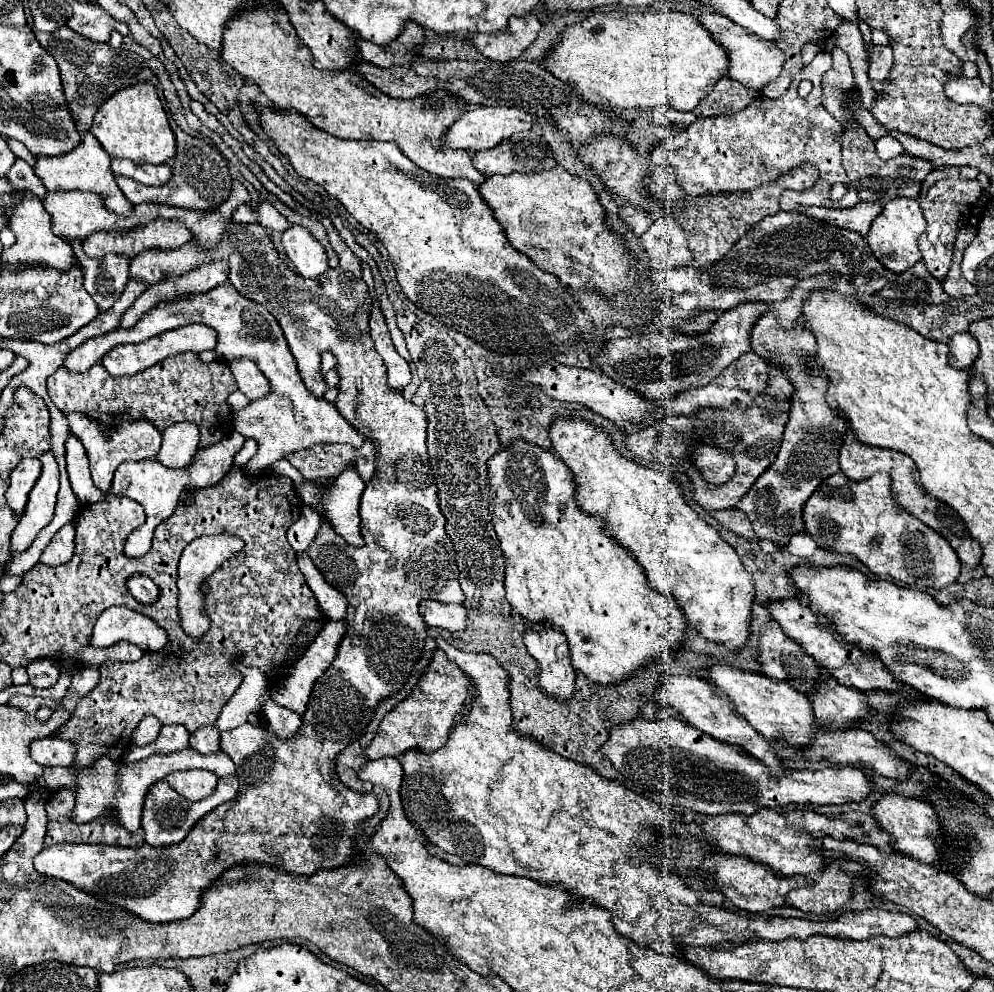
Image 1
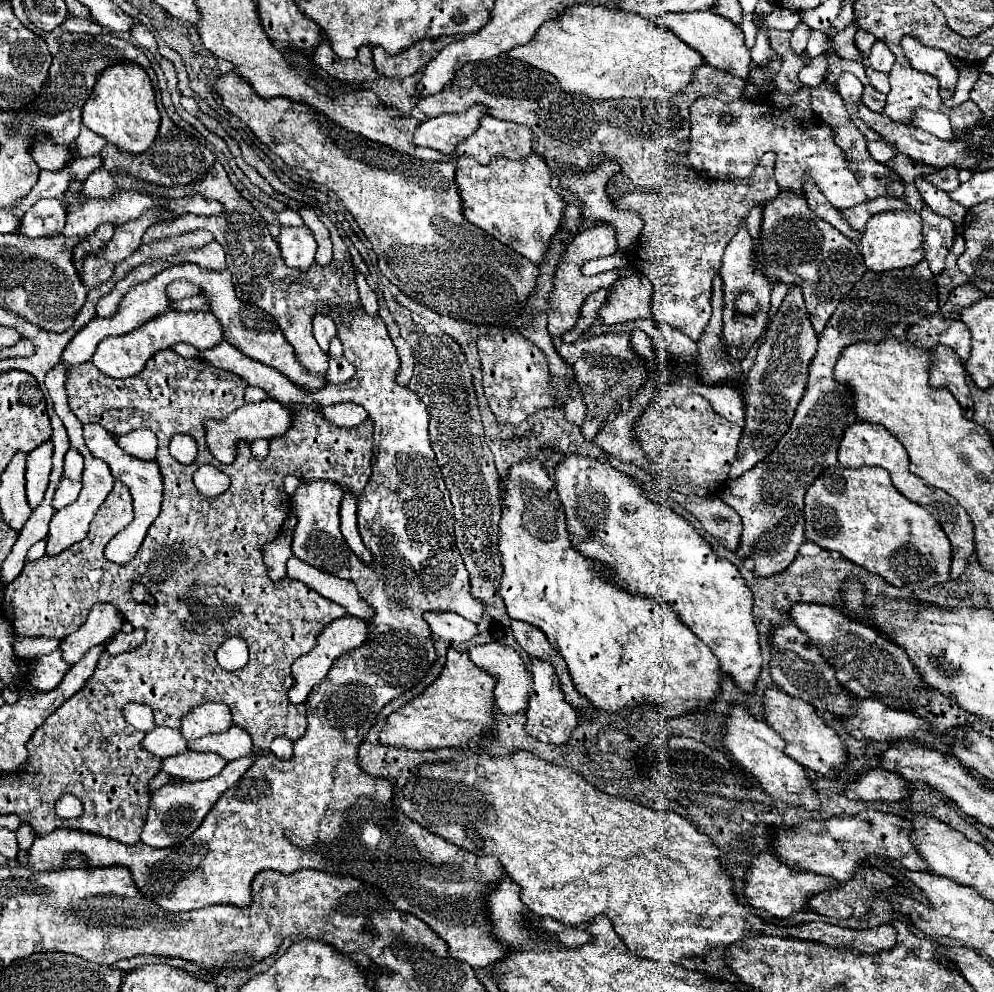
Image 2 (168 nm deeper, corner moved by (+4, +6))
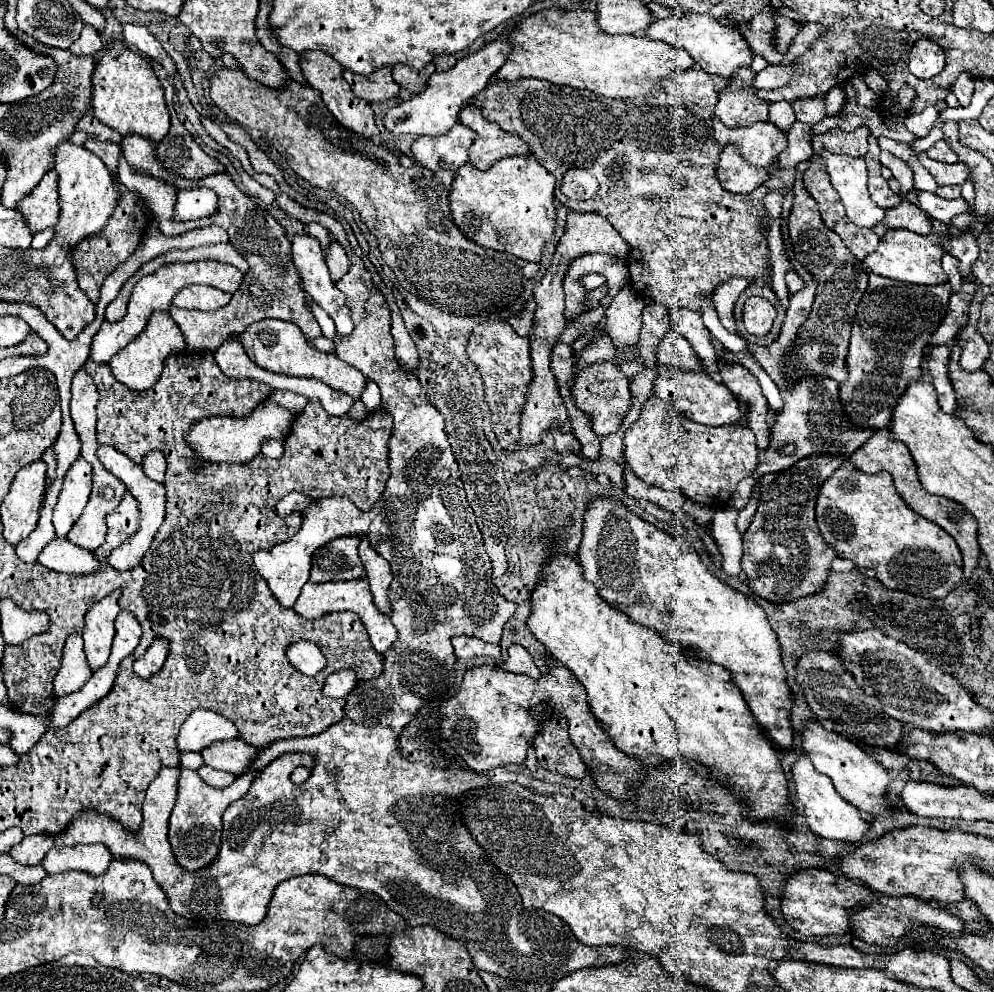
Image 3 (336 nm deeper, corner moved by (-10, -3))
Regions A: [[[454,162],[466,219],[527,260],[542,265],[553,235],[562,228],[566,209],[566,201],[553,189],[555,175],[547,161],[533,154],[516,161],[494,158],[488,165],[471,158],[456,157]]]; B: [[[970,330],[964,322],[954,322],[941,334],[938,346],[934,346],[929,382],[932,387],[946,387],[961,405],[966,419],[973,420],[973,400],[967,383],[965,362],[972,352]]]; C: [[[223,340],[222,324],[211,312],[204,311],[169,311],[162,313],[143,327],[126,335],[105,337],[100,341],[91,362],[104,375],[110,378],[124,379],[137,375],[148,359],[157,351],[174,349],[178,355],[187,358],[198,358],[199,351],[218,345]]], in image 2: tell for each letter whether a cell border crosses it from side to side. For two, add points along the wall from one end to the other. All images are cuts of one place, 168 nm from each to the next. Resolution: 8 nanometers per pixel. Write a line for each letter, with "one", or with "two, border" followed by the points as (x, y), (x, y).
A: one
B: two, border (939, 344), (941, 343), (951, 349), (964, 362)
C: two, border (171, 347), (176, 342), (189, 342), (198, 351)

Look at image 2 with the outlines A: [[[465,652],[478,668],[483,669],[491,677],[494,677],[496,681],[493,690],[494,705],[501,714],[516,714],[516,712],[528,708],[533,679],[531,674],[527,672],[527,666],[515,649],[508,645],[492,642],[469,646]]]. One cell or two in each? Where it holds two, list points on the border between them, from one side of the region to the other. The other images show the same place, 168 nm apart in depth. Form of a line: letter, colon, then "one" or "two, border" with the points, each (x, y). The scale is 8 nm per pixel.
A: one

